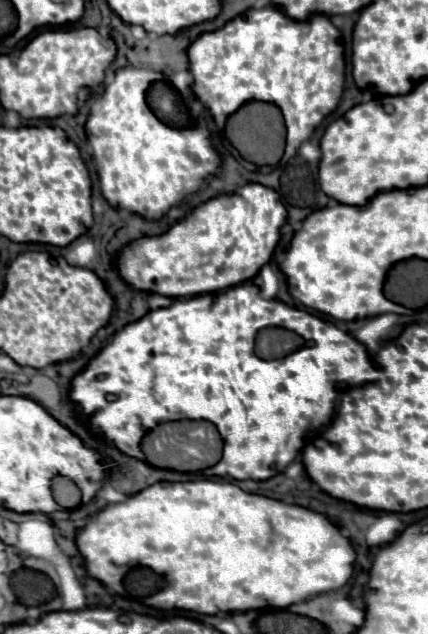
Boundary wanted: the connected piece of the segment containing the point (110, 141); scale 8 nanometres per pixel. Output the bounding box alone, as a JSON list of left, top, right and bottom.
[86,66,220,220]

